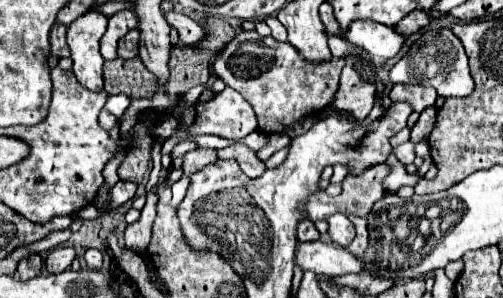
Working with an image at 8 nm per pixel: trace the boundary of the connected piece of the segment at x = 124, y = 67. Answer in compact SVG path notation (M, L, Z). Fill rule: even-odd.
M112 59L104 63L104 89L112 93L124 93L132 101L142 97L152 97L160 91L156 75L152 75L142 59Z

